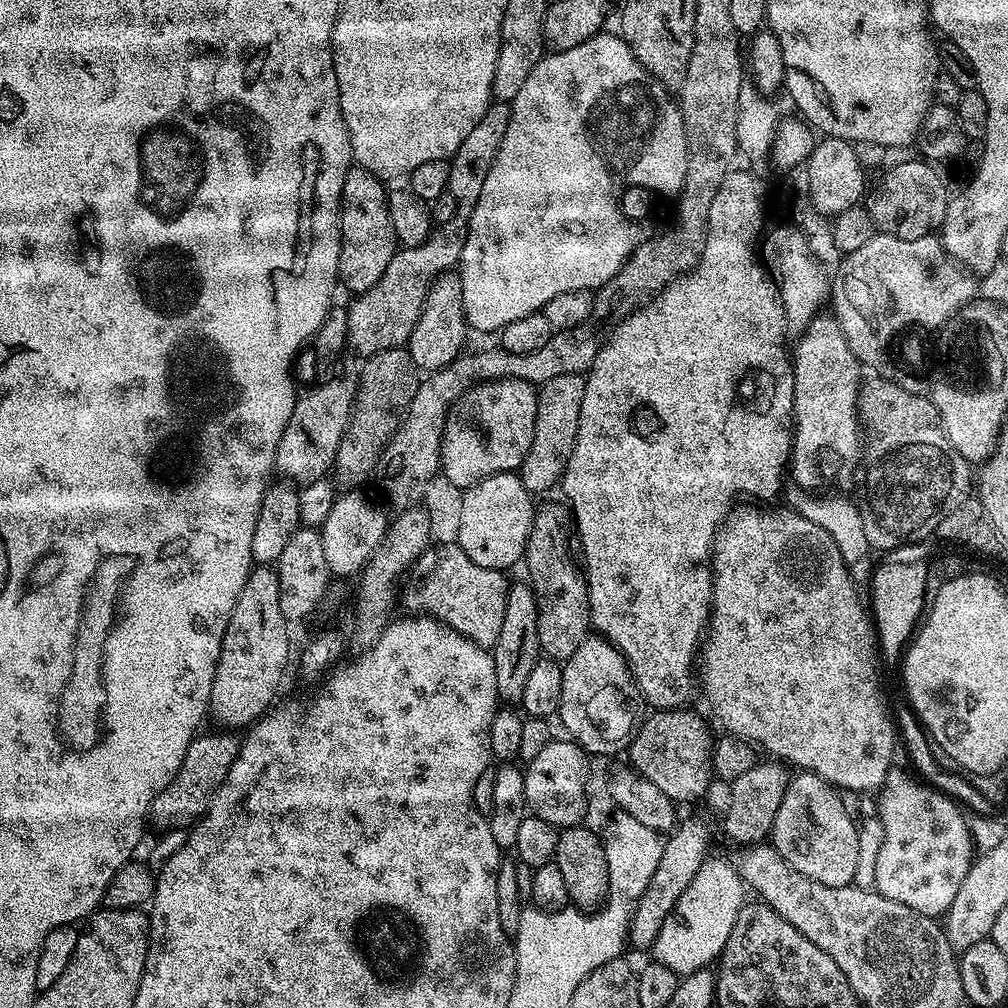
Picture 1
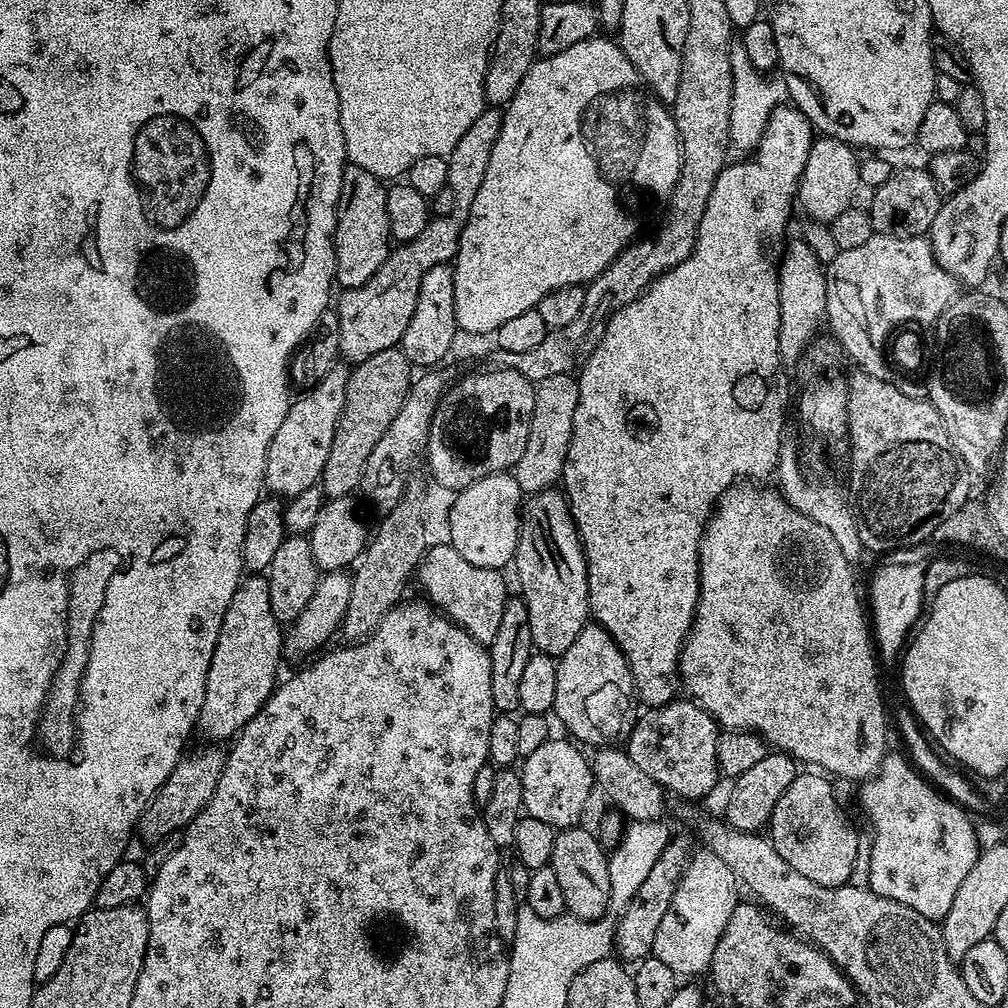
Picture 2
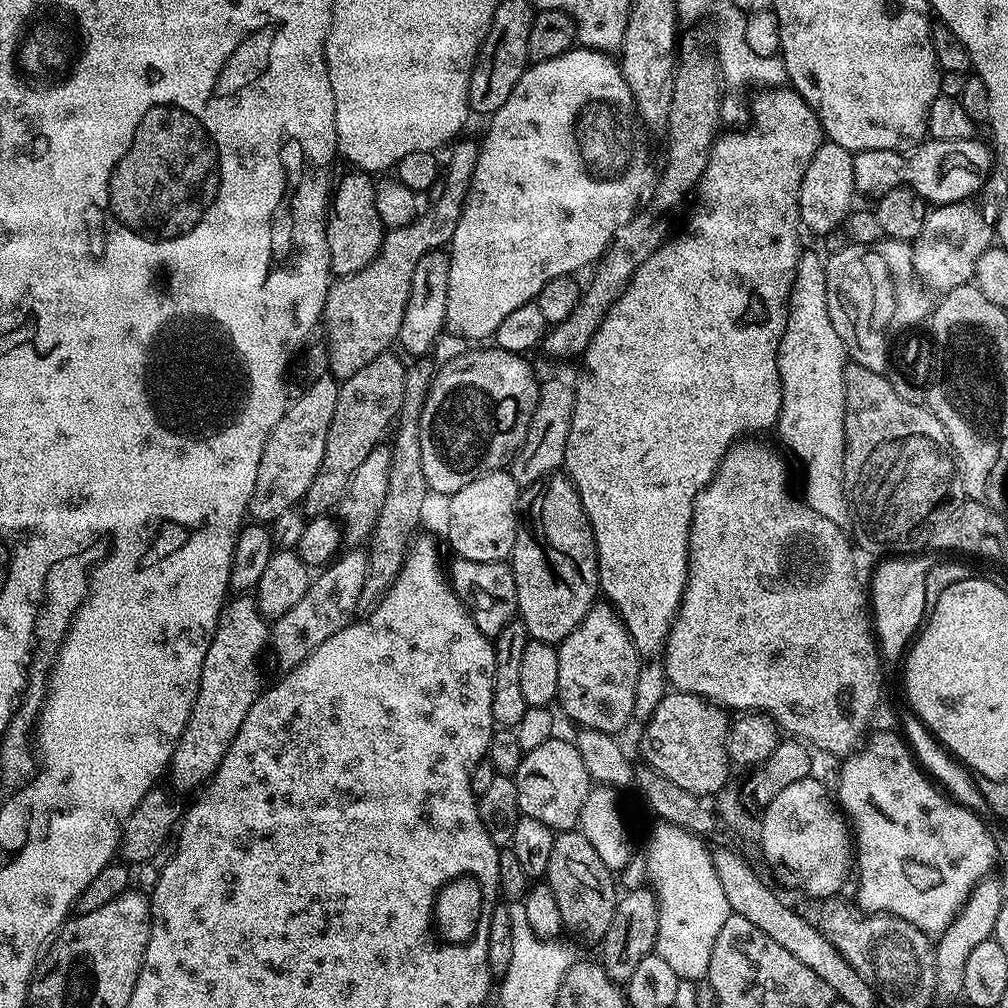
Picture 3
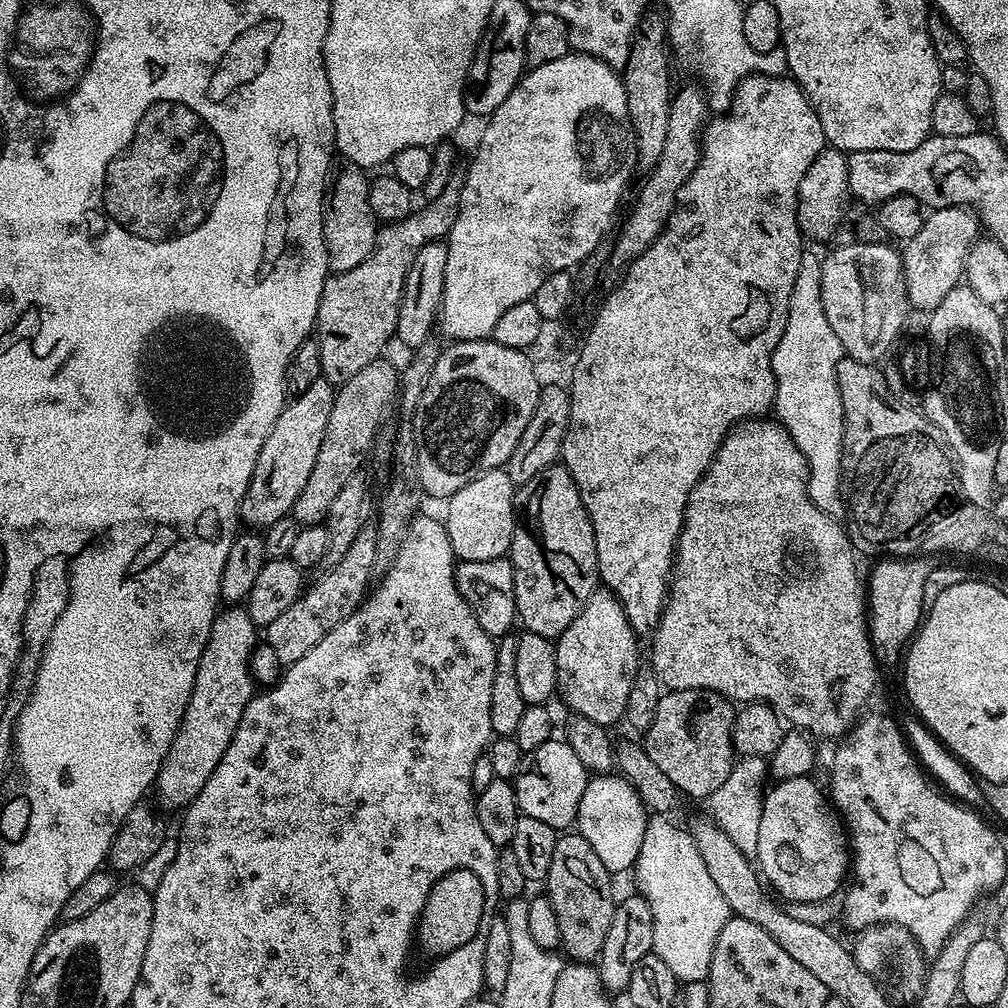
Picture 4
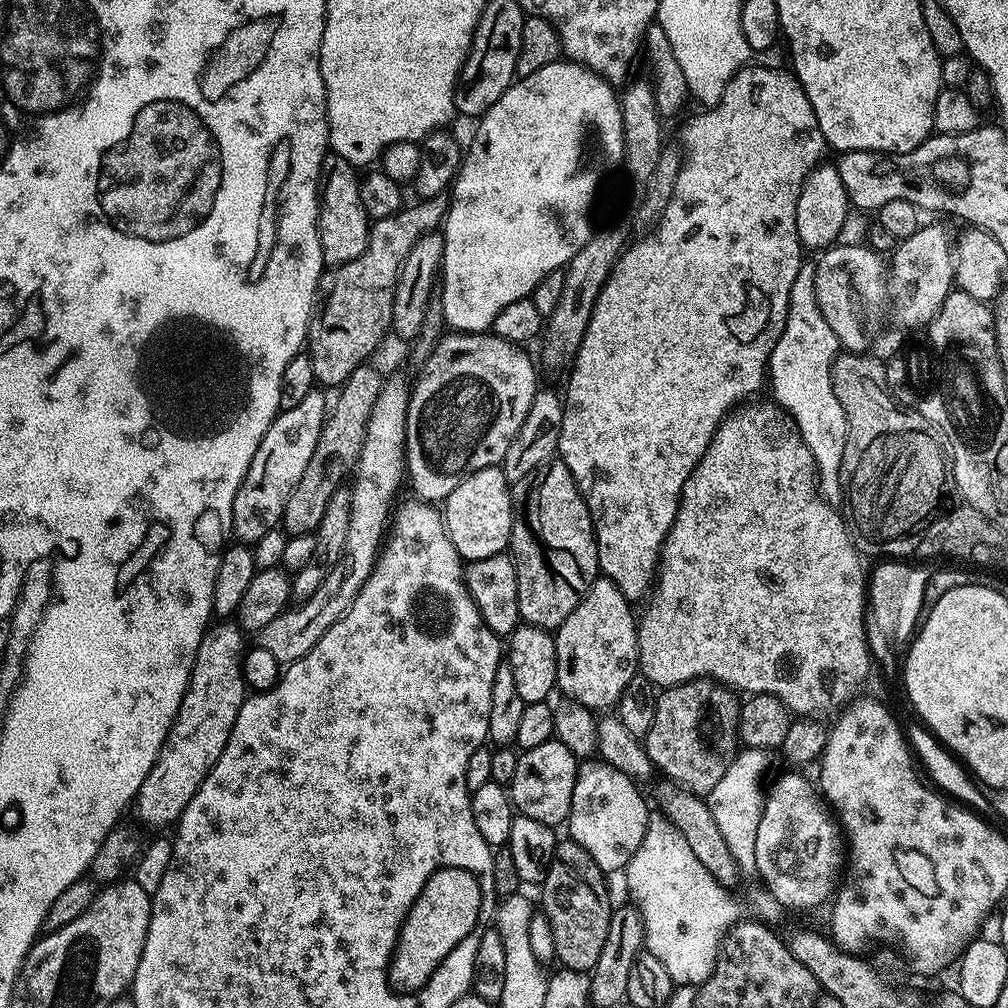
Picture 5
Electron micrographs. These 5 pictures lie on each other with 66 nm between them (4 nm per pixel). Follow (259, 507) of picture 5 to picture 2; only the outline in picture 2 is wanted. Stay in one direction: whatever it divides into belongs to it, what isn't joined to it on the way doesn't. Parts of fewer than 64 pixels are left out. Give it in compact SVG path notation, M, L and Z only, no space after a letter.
M343 375L324 376L305 396L289 403L286 418L282 418L282 426L278 426L278 434L274 434L274 442L268 447L264 482L269 493L293 498L318 484L326 458L330 458L330 442L334 442L334 430L344 409L347 385Z

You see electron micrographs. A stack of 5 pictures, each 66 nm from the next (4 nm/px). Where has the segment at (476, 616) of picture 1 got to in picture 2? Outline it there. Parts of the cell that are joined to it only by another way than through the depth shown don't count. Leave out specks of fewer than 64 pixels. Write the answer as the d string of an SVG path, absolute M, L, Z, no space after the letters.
M433 543L418 565L418 577L425 592L423 595L427 603L453 620L458 627L467 630L478 644L491 646L510 599L508 584L504 581L505 573L499 568L474 566L474 562L466 562L466 558L462 558L451 543L443 543Z

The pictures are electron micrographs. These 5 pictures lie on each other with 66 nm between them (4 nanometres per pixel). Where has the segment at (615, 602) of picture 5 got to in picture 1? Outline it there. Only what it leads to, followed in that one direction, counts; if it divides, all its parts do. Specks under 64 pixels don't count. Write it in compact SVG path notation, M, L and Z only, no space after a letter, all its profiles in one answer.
M589 635L588 639L570 654L570 658L562 664L562 698L560 699L560 710L558 720L564 723L564 728L569 737L584 749L585 753L596 756L612 756L615 752L623 753L628 745L632 743L633 735L638 727L640 716L640 704L642 697L632 671L624 660L621 652L608 640L599 635Z

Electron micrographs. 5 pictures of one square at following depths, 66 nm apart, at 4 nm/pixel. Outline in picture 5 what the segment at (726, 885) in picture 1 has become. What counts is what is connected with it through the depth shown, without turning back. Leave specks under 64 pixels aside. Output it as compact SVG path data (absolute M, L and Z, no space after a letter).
M656 814L651 817L642 844L630 858L626 875L628 874L628 892L632 895L631 903L640 910L644 923L644 943L646 950L666 966L666 974L670 974L673 985L690 984L699 986L705 984L710 974L716 969L716 959L732 925L732 904L736 896L728 900L731 891L722 885L702 866L702 862L690 850L690 842L682 838L682 834L663 816Z

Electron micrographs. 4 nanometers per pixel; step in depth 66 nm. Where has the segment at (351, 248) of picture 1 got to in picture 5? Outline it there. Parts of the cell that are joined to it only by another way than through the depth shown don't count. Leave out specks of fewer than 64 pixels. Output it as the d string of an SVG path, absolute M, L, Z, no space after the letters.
M335 154L324 157L322 187L320 190L320 245L325 265L335 266L354 262L368 249L370 217L362 206L361 177L356 176L357 165Z

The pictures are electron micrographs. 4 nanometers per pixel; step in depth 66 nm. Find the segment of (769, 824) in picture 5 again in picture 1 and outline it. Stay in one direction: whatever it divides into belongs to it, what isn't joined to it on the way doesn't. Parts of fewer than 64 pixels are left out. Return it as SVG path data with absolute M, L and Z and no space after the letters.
M800 770L789 779L782 806L778 806L778 818L774 818L770 840L773 845L779 846L778 851L784 861L798 870L798 874L806 874L806 878L814 878L823 884L835 884L838 880L835 872L840 868L836 855L844 852L843 879L848 882L854 880L858 865L859 830L843 798L837 789L813 772Z

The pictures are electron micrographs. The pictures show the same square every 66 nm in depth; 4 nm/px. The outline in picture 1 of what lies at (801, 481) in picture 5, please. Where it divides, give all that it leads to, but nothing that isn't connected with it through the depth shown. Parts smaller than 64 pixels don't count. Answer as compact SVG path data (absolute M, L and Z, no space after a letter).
M737 507L721 524L712 553L712 615L710 631L702 646L704 690L710 696L708 704L712 707L713 714L724 723L727 733L737 736L739 740L747 740L761 753L769 752L773 761L787 762L793 769L813 772L833 788L845 793L875 793L883 788L889 773L880 770L880 707L886 703L886 697L880 693L880 676L876 673L878 641L874 621L865 601L864 604L860 601L860 592L848 573L851 572L849 565L845 564L842 554L838 554L834 538L830 538L822 526L814 526L814 522L797 512L758 512L754 509L757 507L744 507L748 508Z

